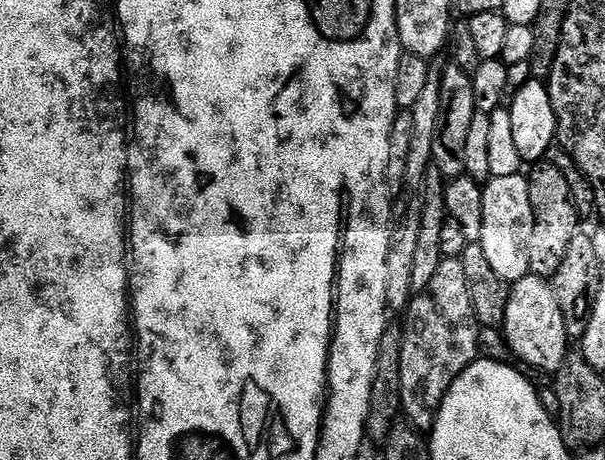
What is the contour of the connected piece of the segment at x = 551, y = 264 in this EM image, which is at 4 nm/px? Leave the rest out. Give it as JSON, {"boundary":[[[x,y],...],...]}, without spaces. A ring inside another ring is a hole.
{"boundary":[[[535,164],[531,168],[534,170],[528,173],[535,227],[532,228],[531,237],[526,240],[526,245],[531,263],[530,273],[535,277],[553,279],[556,271],[560,271],[560,263],[564,263],[564,255],[568,255],[572,235],[580,231],[580,225],[578,209],[574,206],[573,195],[570,194],[569,179],[562,174],[560,166],[546,164]]]}

